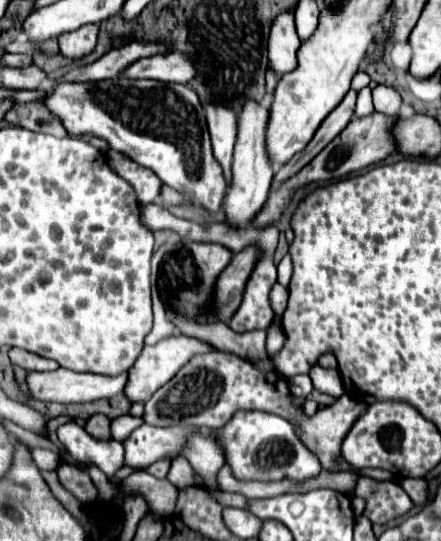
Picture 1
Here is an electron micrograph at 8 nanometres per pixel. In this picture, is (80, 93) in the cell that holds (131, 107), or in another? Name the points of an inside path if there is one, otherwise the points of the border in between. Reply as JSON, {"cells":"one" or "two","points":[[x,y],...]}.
{"cells":"one","points":[[106,102]]}

